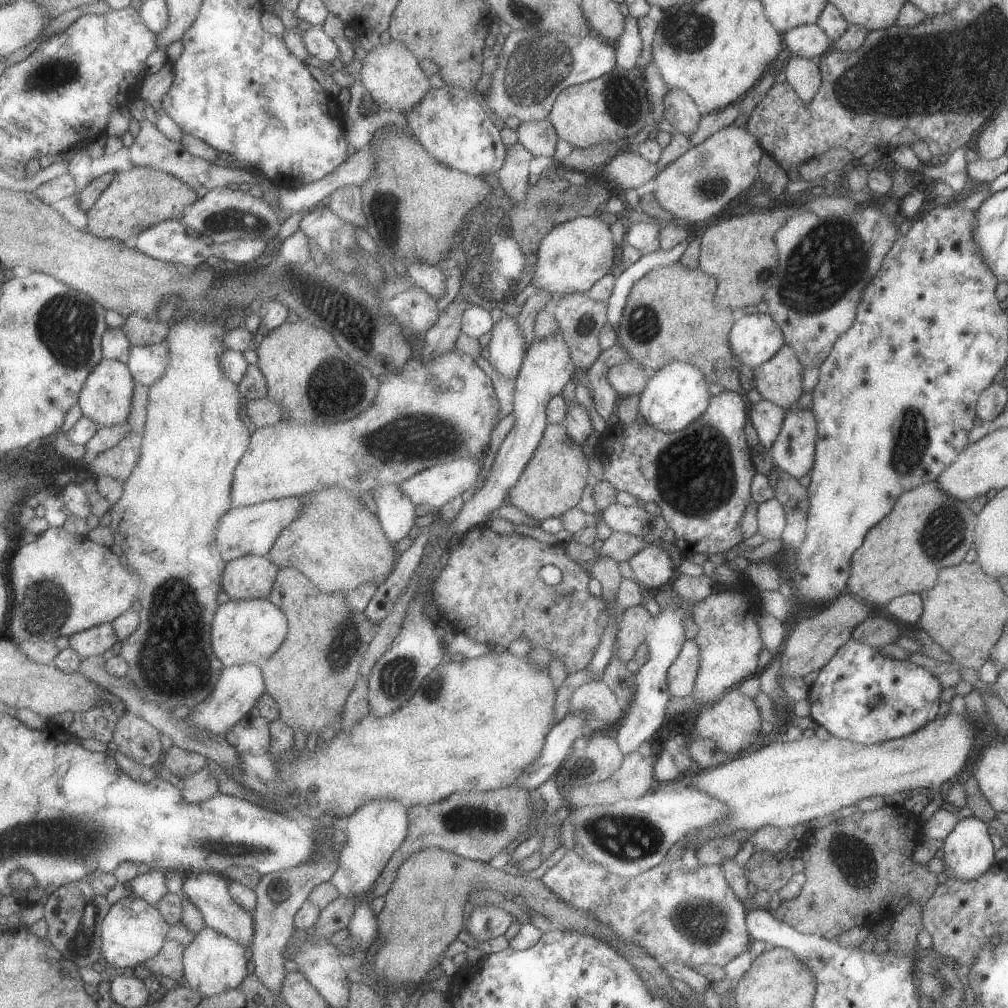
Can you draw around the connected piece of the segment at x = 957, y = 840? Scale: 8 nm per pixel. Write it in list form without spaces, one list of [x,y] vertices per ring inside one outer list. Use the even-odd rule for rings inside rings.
[[[973,816],[959,820],[943,840],[942,860],[945,863],[945,869],[942,877],[971,881],[976,880],[982,873],[992,868],[995,864],[995,856],[988,831],[987,824]]]

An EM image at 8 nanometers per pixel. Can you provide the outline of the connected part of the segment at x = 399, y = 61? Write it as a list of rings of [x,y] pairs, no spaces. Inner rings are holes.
[[[392,40],[389,45],[380,43],[369,52],[362,53],[362,72],[358,80],[362,82],[368,91],[370,98],[382,109],[388,111],[407,112],[414,108],[437,85],[437,81],[429,78],[420,66],[420,60],[397,40]]]

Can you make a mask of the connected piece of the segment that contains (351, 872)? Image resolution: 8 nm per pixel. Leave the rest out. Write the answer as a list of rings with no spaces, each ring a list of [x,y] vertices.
[[[379,800],[365,804],[355,815],[344,821],[348,840],[340,857],[337,873],[330,882],[349,899],[365,897],[383,875],[396,851],[406,842],[409,833],[408,806],[400,801]]]

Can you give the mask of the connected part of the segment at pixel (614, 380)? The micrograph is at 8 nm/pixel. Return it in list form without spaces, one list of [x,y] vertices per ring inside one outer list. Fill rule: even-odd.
[[[633,360],[611,366],[605,379],[618,399],[625,398],[629,394],[640,394],[648,380],[643,374],[643,367]]]

